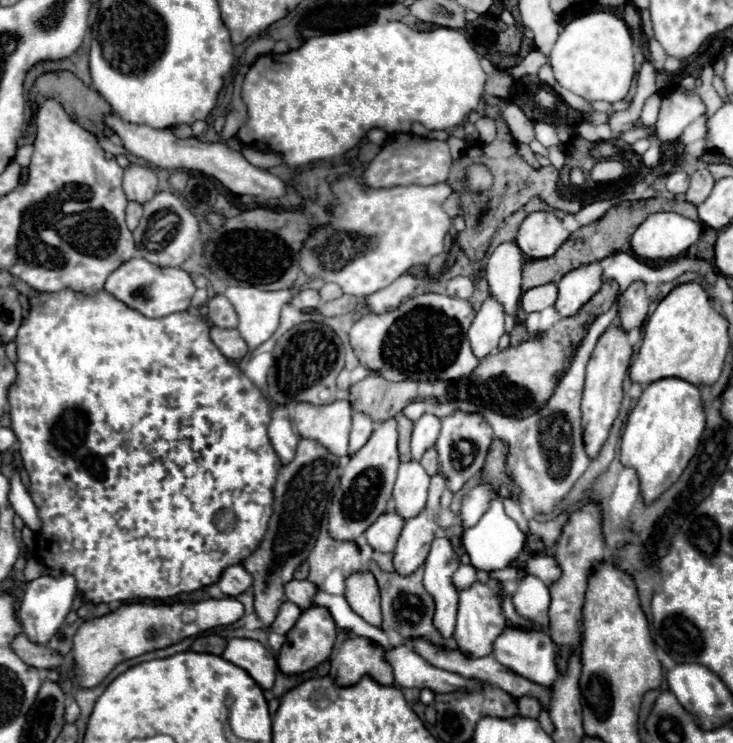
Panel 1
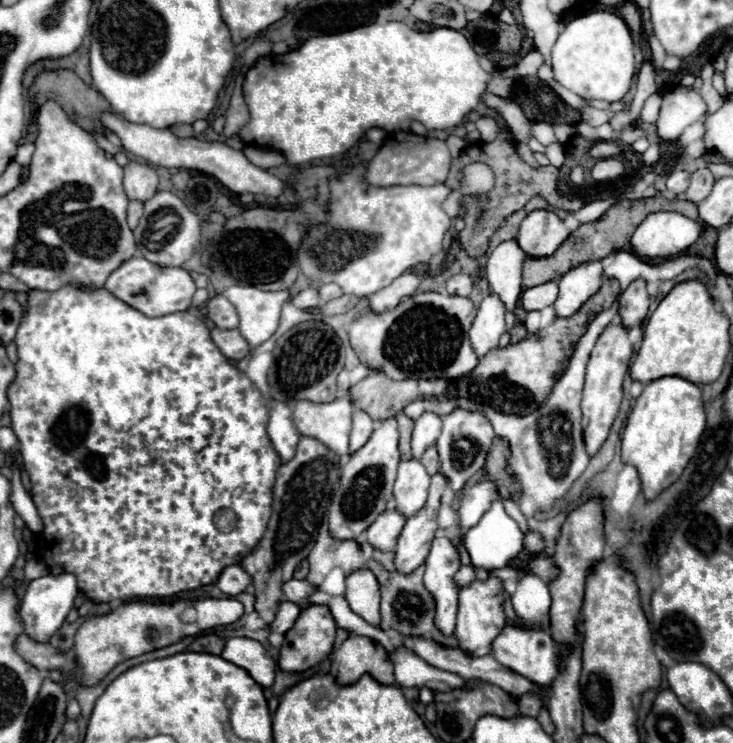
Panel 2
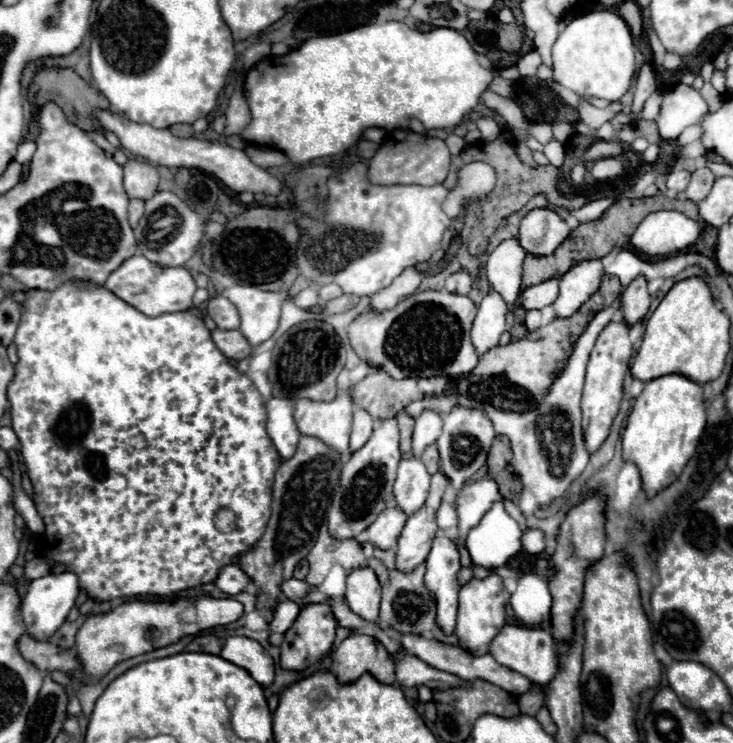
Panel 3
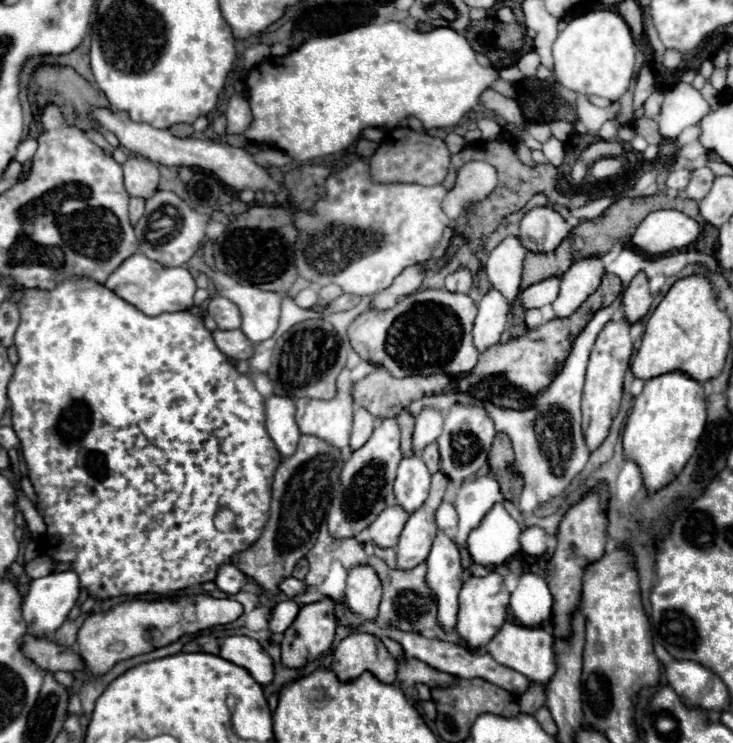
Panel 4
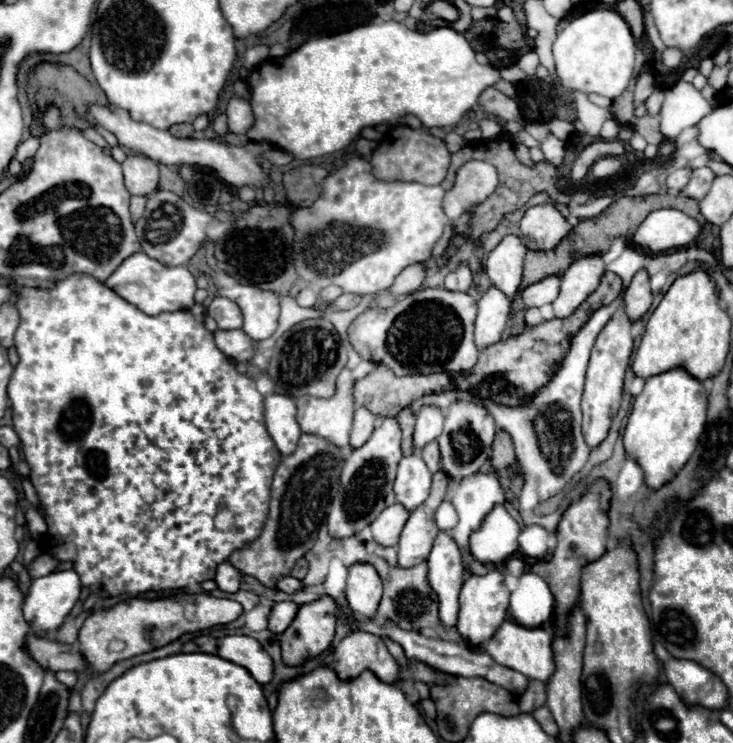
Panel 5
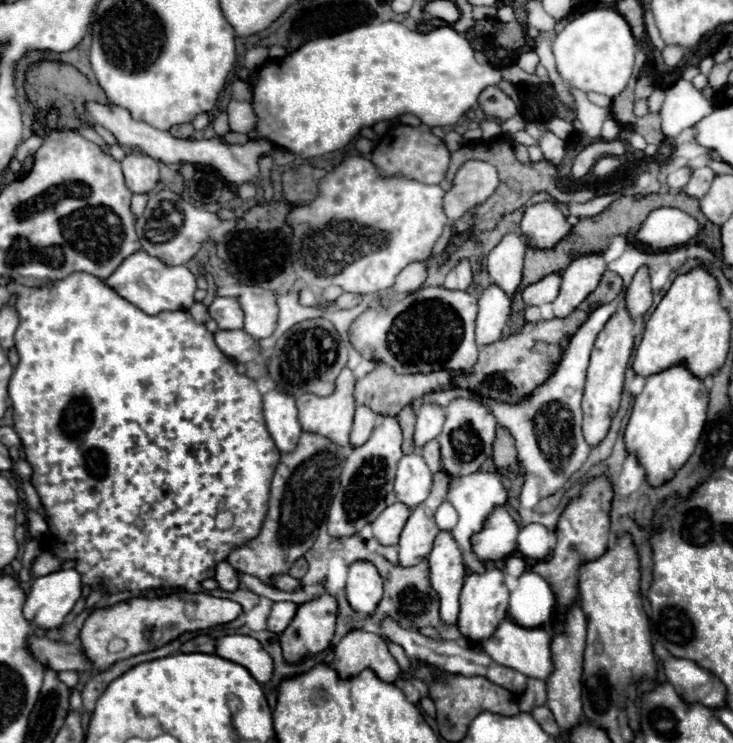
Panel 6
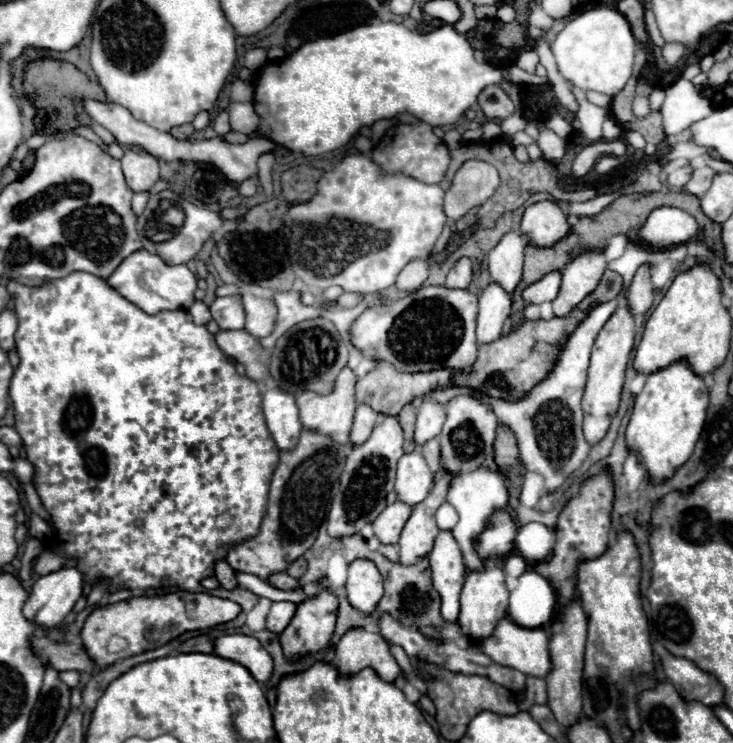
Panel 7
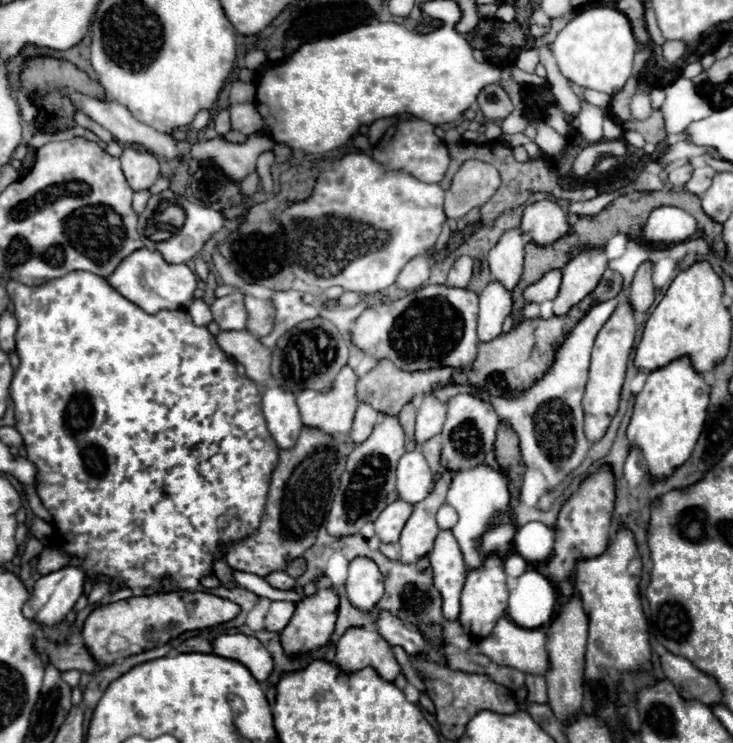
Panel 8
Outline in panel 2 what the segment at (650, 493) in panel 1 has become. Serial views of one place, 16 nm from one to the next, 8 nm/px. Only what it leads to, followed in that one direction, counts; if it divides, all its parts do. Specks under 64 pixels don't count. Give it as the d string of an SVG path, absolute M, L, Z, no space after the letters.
M662 376L644 386L638 396L624 434L622 434L622 460L638 468L642 492L648 500L658 496L680 472L696 452L696 444L706 426L706 412L702 402L702 388L680 376Z

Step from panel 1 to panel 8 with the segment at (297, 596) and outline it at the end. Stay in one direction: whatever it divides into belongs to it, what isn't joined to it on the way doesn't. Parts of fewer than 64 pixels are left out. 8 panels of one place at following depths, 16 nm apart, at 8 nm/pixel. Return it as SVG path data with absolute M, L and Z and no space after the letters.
M276 570L276 572L270 572L266 578L264 578L272 588L278 588L278 590L290 590L294 588L294 578L290 578L286 572L282 570Z

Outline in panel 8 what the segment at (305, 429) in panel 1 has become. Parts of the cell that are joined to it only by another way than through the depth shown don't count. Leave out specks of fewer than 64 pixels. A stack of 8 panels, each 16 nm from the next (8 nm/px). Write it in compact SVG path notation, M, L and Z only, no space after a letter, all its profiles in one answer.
M344 366L332 388L328 392L316 392L316 390L300 390L298 392L298 408L300 408L300 414L302 414L302 424L304 426L312 426L312 428L324 428L324 432L332 432L332 436L340 438L340 440L346 440L350 428L352 428L352 420L354 420L354 412L358 408L358 396L356 396L356 382L358 382L358 376L356 372L350 368L350 366Z

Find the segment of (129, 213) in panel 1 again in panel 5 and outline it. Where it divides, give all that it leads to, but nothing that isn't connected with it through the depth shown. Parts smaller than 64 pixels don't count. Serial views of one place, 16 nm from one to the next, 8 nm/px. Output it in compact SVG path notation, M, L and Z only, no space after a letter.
M132 196L132 202L130 202L130 212L132 212L132 218L138 220L144 212L144 206L146 206L146 196Z

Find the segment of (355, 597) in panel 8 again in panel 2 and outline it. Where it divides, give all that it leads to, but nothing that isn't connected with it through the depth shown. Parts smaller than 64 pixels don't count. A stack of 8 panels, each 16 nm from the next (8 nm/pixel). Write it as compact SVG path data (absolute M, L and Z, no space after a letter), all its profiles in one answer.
M354 570L346 578L346 600L366 622L380 622L380 586L372 570Z

